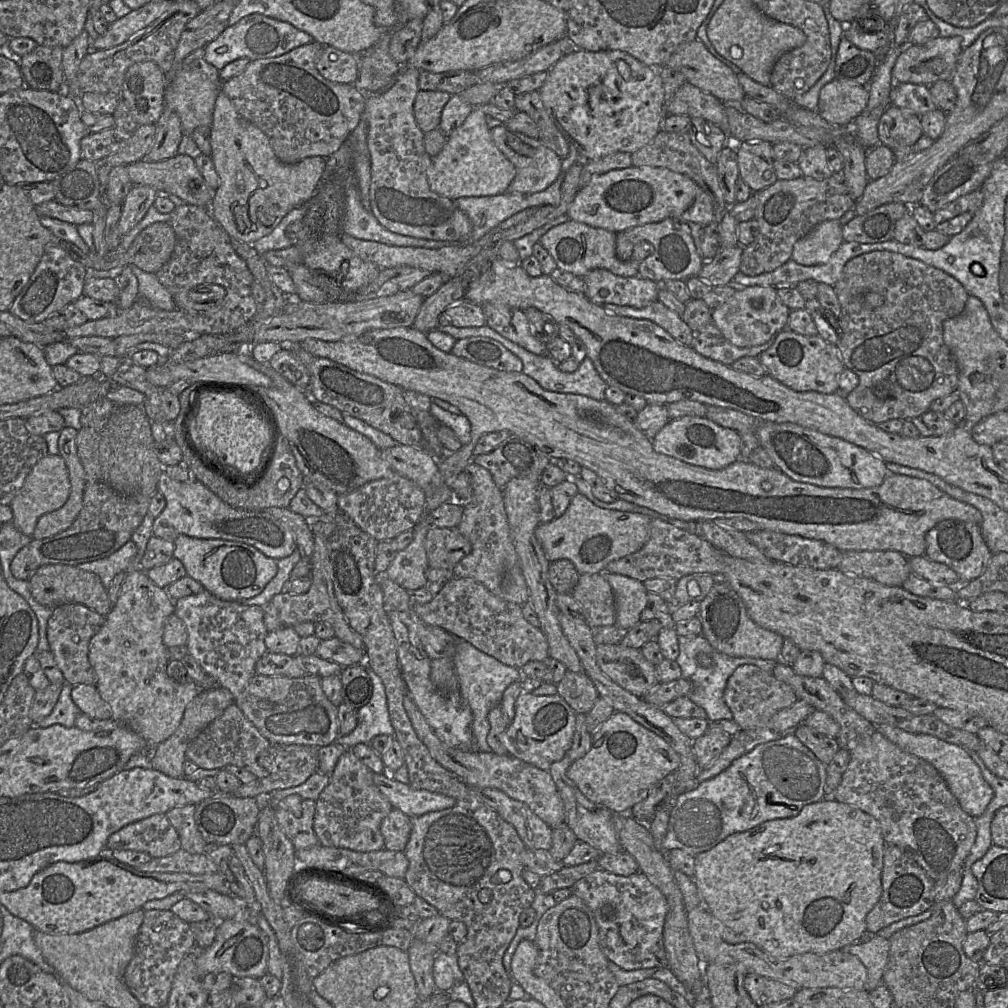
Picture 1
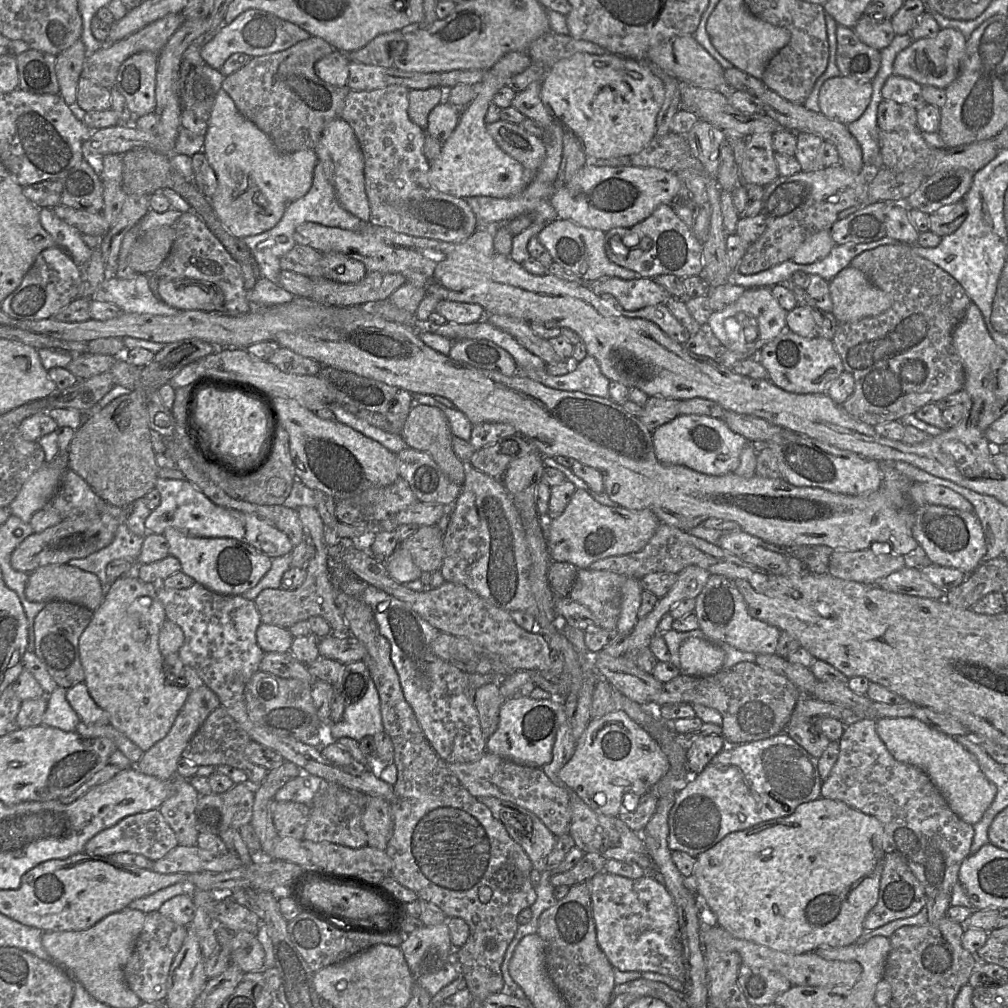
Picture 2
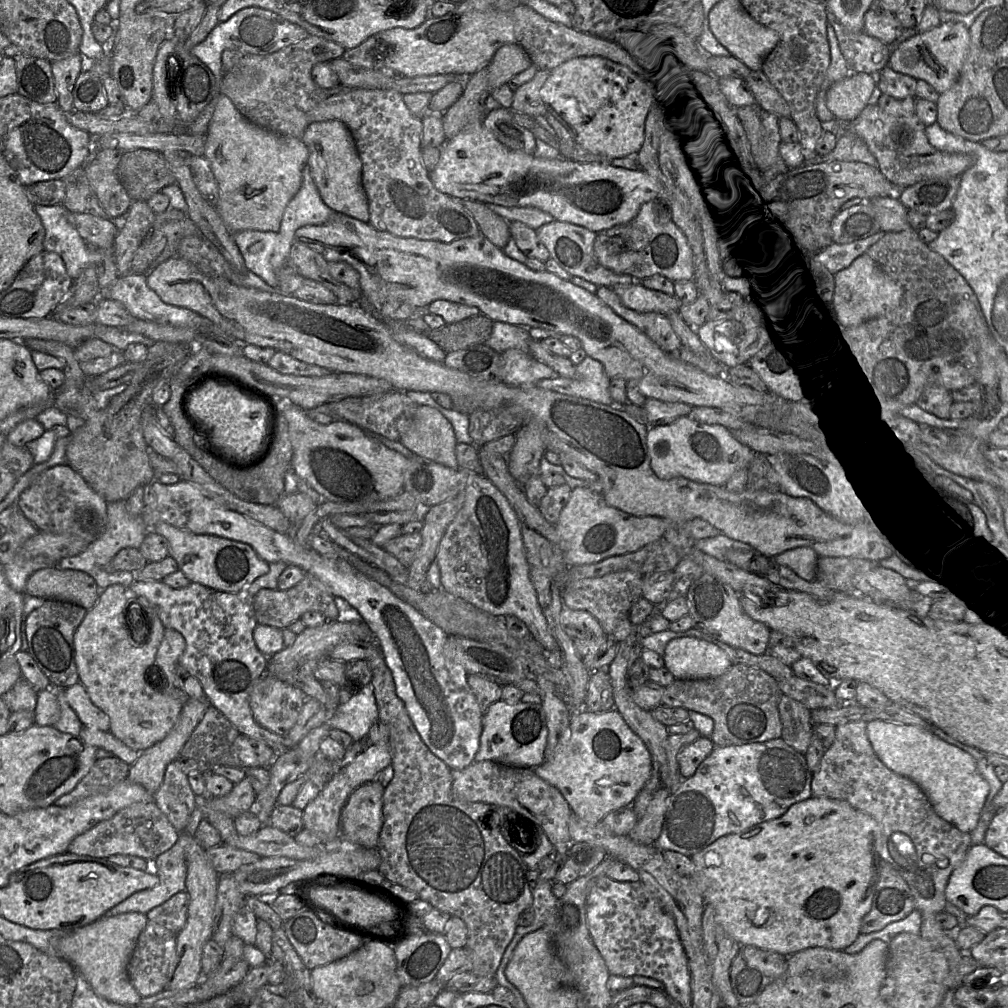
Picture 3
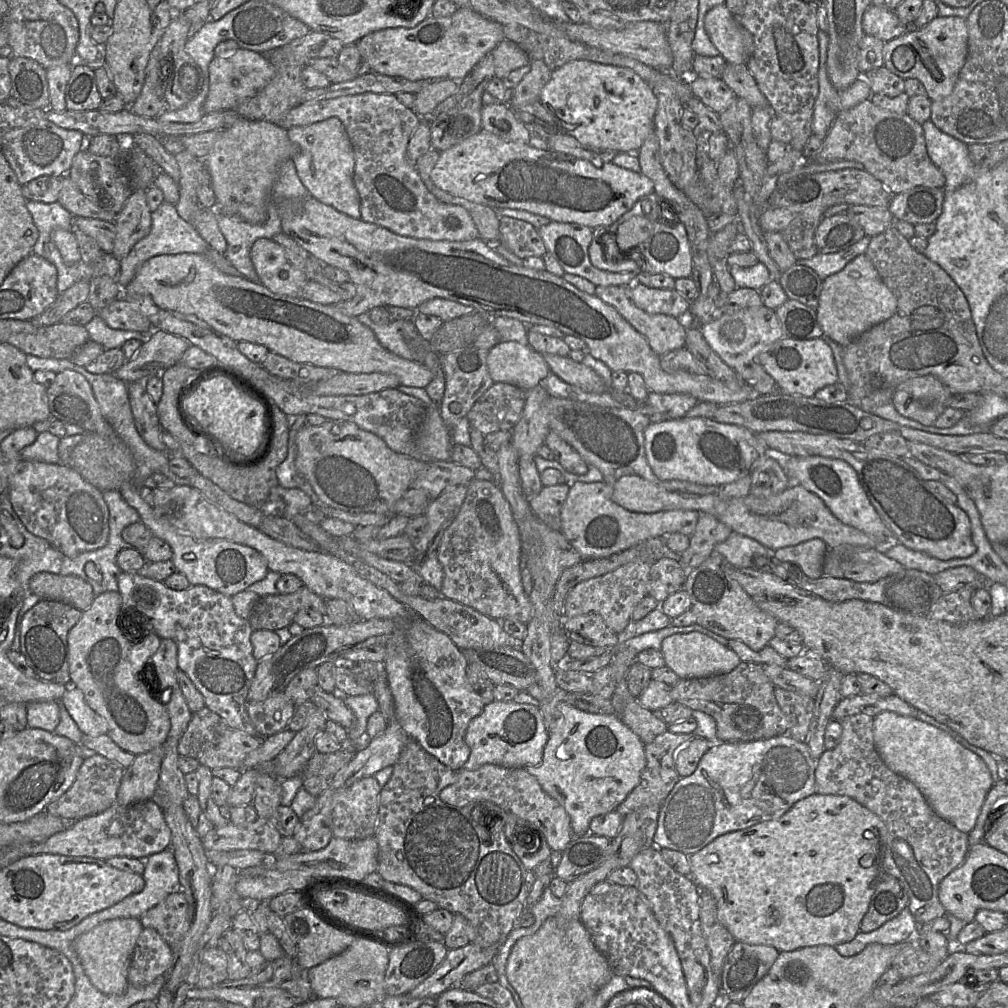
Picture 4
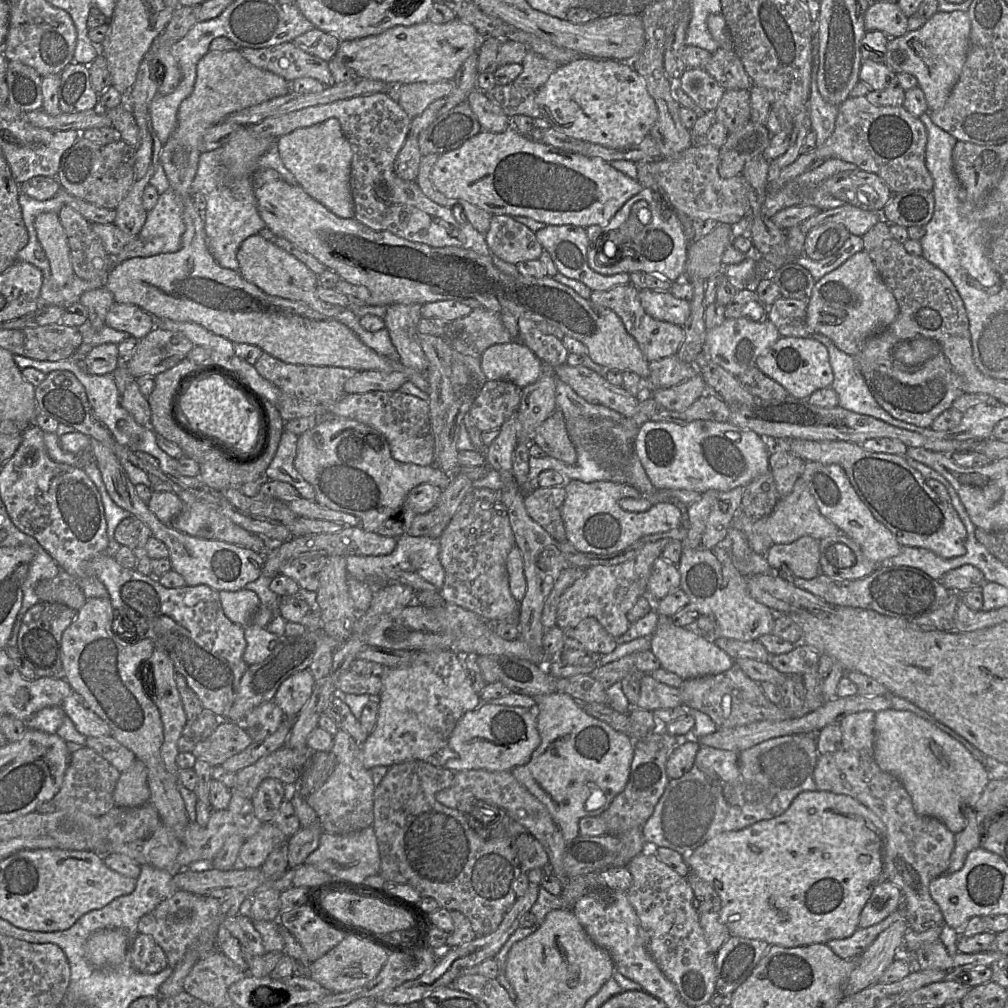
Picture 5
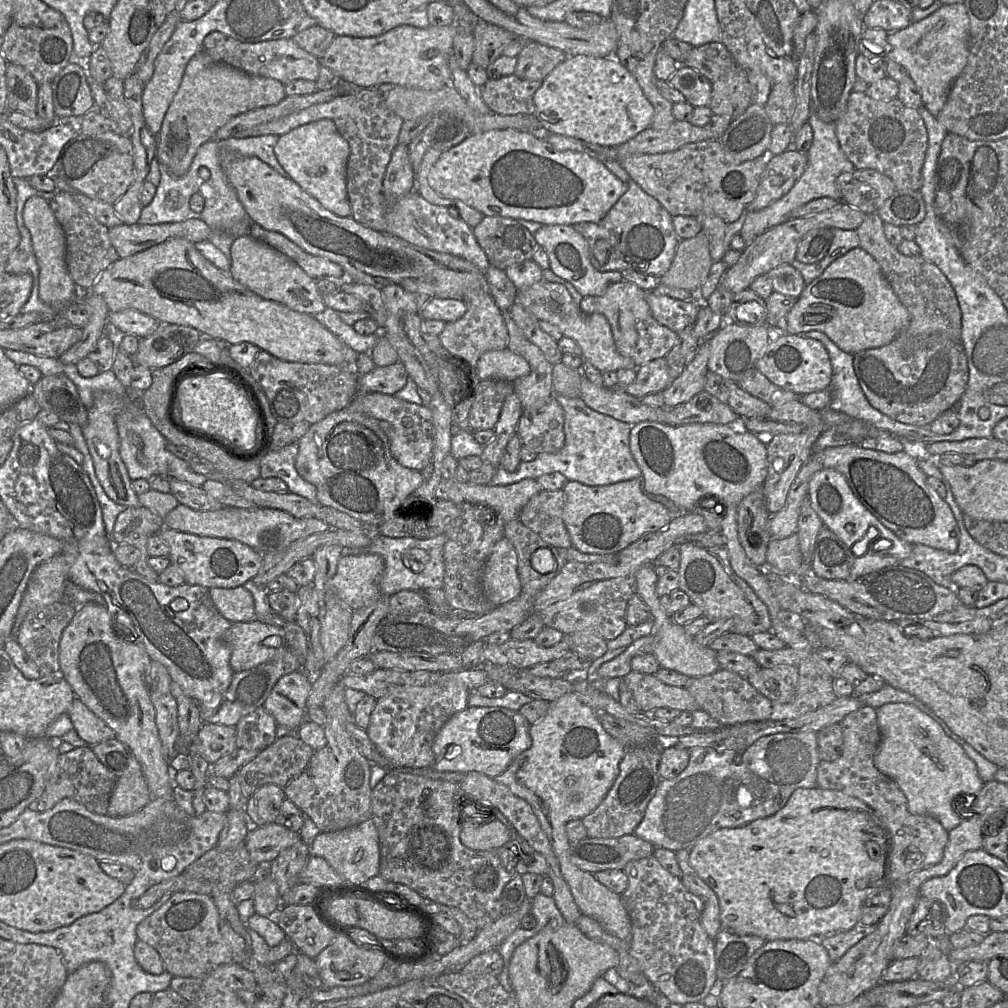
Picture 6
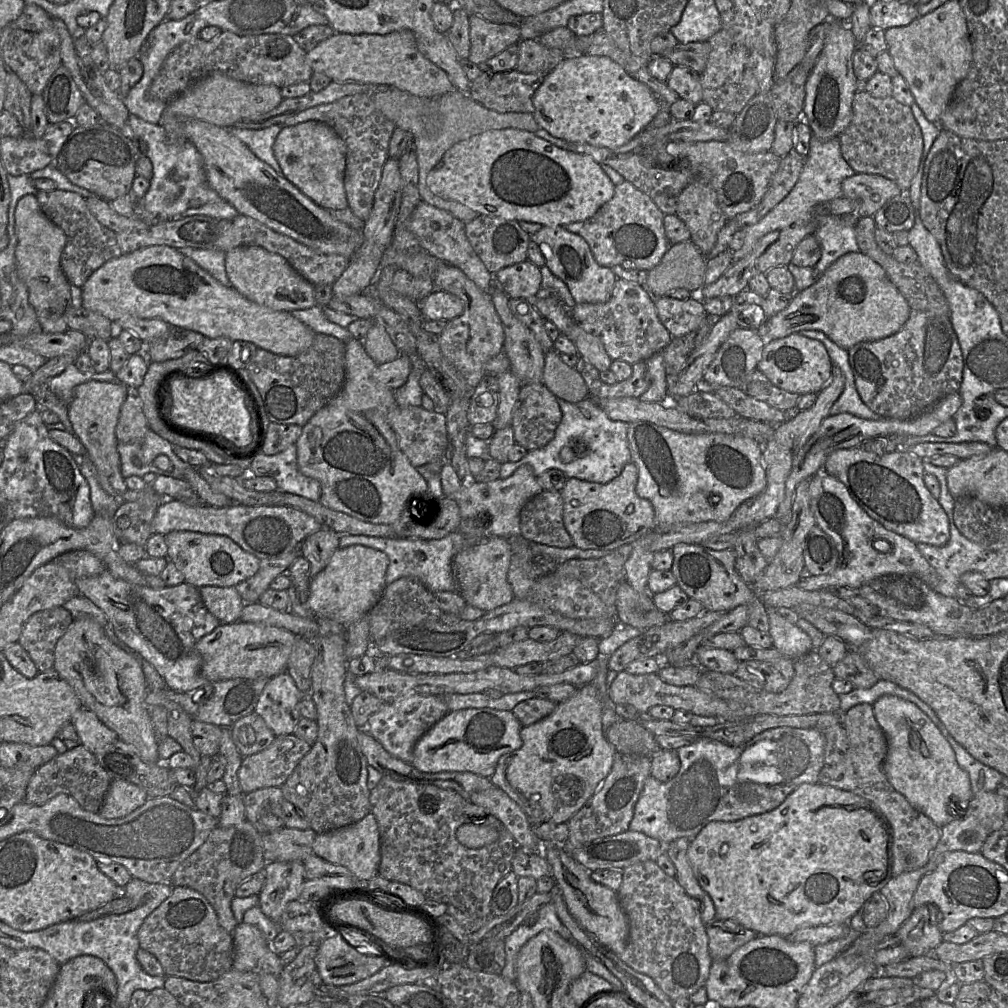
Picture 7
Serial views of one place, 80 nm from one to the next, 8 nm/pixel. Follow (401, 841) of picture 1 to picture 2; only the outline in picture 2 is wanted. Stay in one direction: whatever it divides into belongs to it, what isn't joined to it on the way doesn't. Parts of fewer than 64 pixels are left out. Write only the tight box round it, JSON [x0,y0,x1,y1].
[362,797,393,850]

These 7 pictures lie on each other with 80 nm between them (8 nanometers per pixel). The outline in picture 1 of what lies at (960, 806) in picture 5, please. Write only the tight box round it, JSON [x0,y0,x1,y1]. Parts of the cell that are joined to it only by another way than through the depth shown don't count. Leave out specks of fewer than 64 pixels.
[877,724,994,818]

